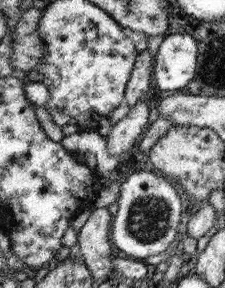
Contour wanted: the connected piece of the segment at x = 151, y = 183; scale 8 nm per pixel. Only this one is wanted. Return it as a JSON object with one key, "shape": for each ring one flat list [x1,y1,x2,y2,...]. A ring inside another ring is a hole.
{"shape":[[139,169,126,176,115,202,117,212,112,216,109,227,109,240,114,250,143,262,146,258,163,257,176,238,182,213,180,195,174,185,154,171]]}

